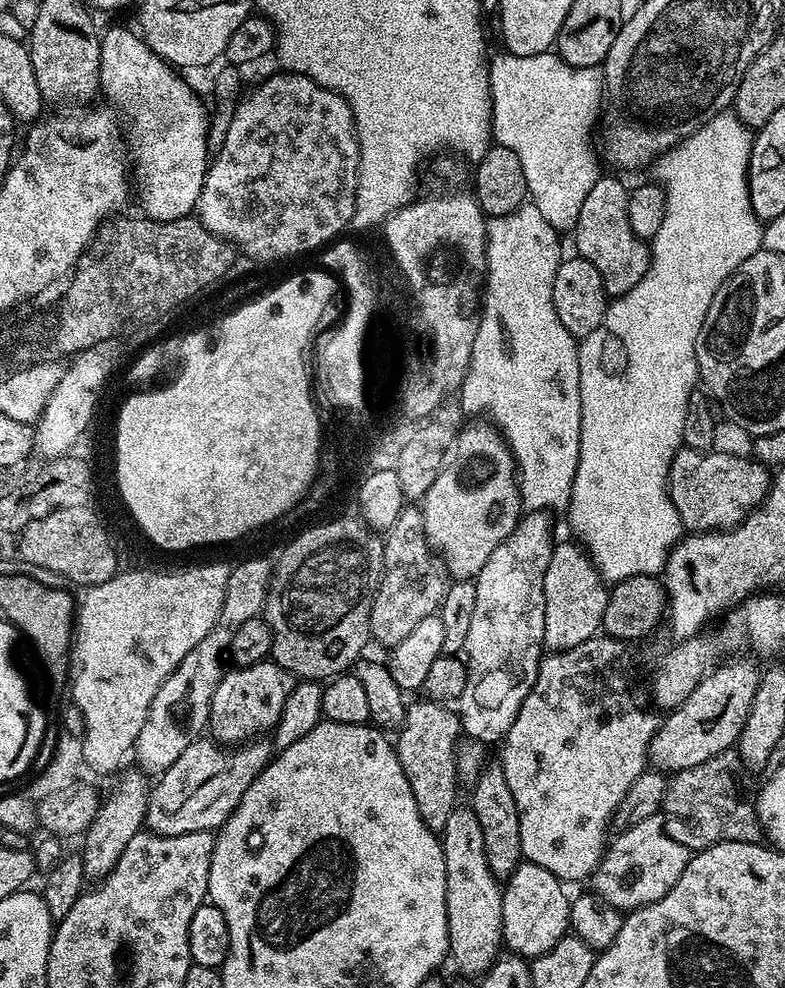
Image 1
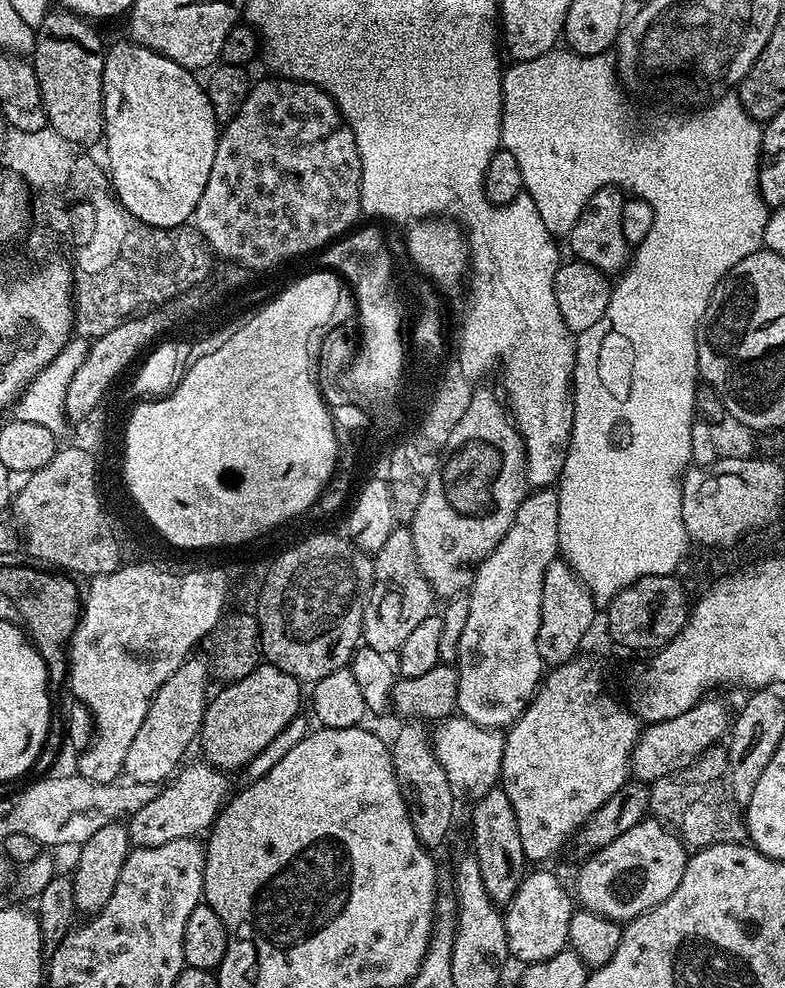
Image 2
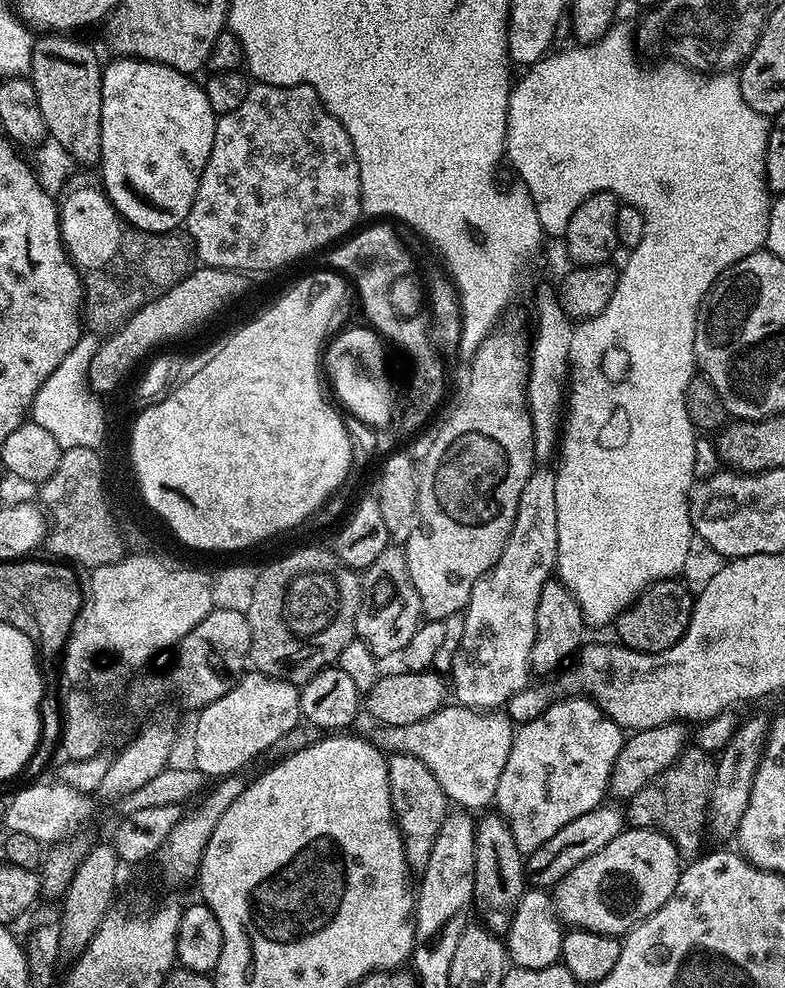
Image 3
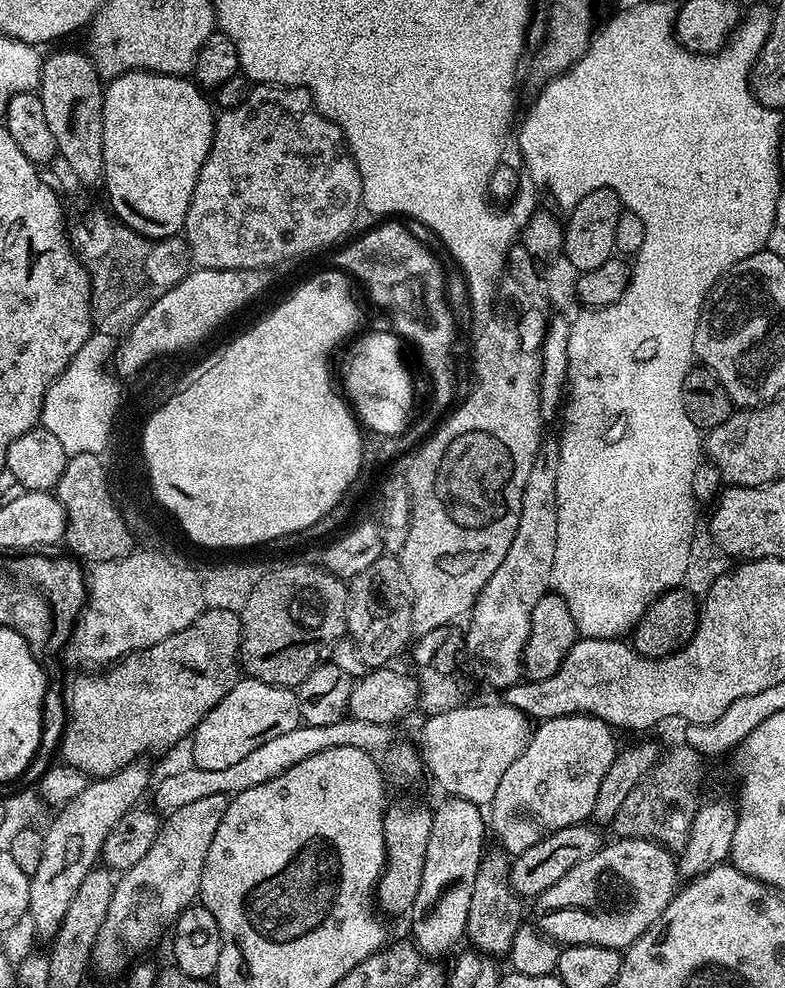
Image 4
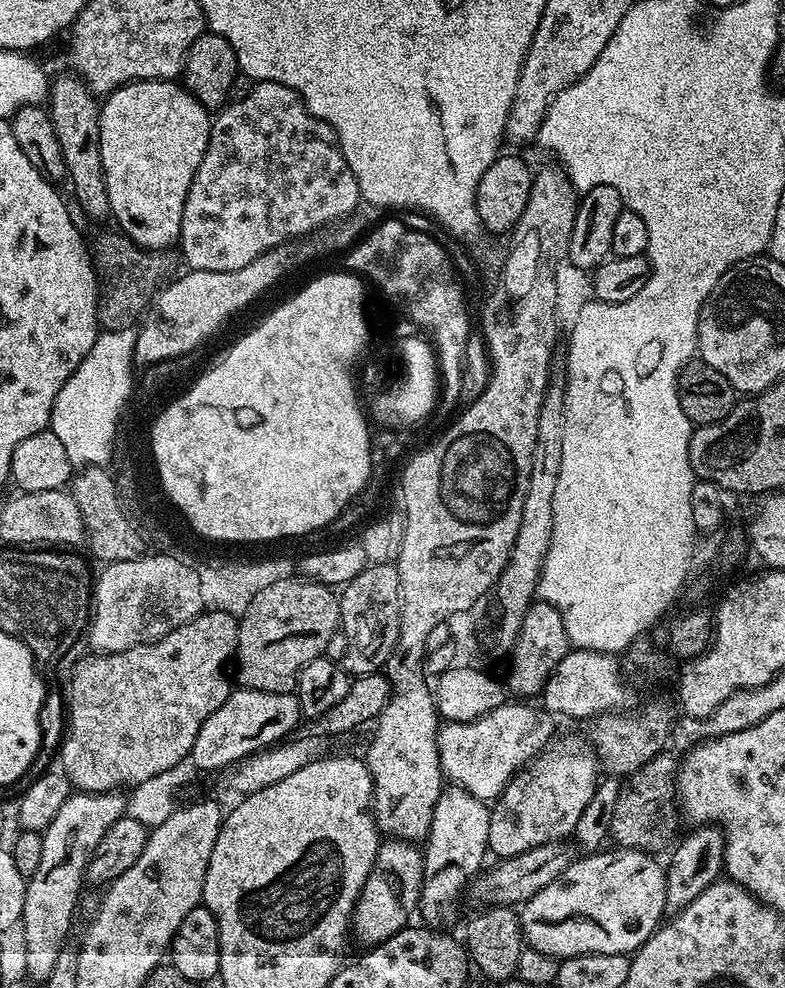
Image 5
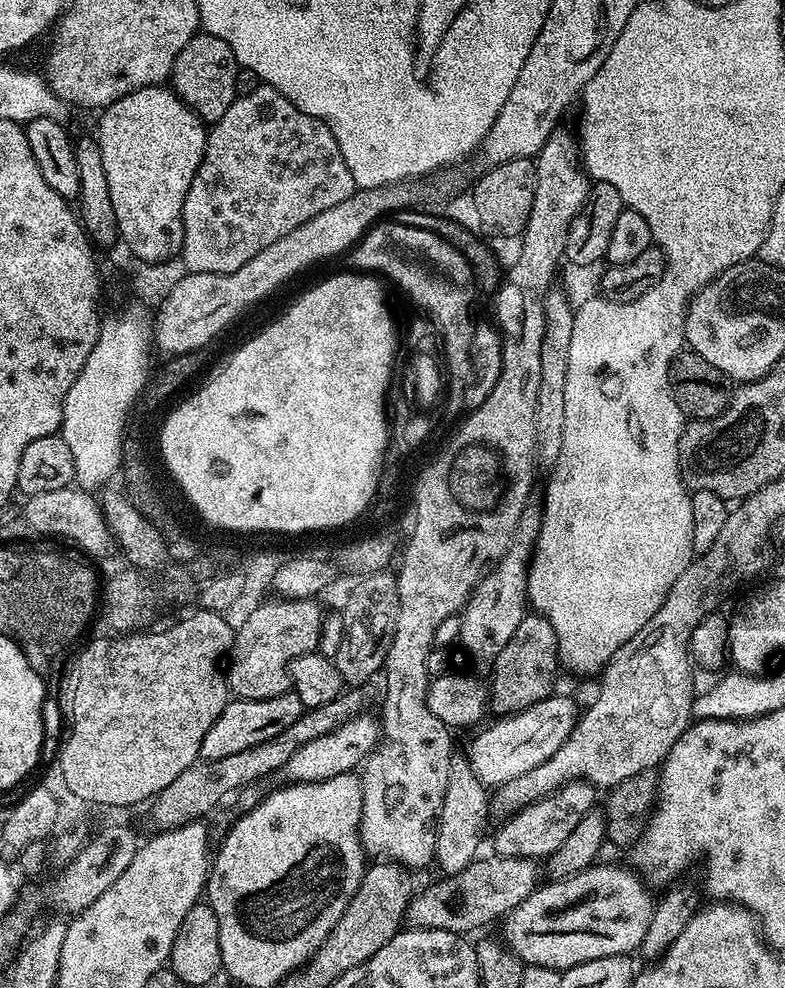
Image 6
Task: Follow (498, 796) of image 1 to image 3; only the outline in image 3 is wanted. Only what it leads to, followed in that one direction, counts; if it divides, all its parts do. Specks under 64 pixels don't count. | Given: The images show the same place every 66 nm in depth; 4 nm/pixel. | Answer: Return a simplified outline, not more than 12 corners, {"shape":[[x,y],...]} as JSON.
{"shape":[[499,814],[475,821],[472,904],[507,933],[526,856]]}

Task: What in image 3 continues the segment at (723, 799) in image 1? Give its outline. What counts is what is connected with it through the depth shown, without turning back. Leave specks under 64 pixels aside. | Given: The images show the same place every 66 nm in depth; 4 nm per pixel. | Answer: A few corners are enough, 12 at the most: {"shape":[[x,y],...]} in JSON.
{"shape":[[699,746],[631,796],[627,823],[702,852],[716,760]]}

